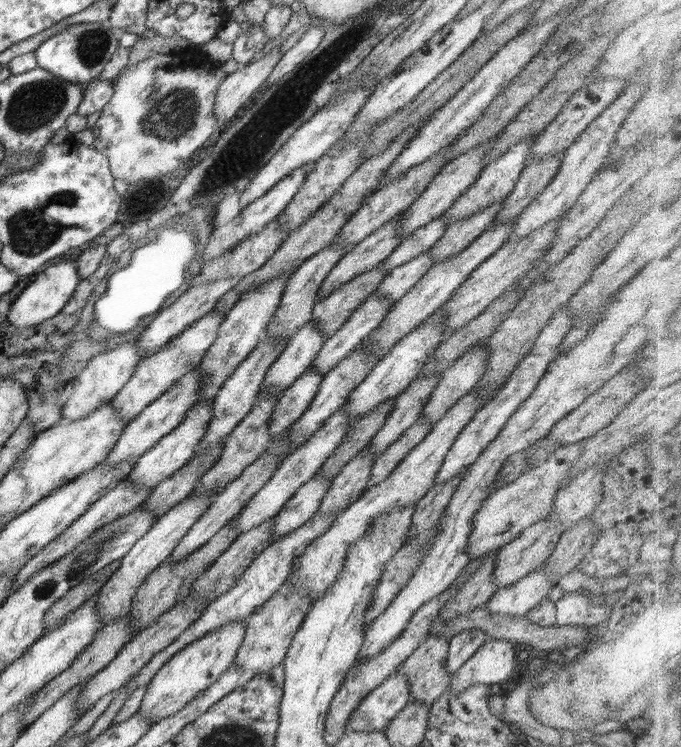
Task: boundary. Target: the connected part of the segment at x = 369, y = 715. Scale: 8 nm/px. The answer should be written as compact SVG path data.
M397 672L378 688L368 693L353 710L347 722L347 731L383 730L411 701L410 687Z

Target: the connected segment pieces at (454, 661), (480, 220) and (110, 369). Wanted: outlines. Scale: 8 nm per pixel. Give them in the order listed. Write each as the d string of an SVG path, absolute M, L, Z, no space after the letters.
M478 628L465 630L449 638L445 670L455 673L472 655L489 639L489 636Z
M497 202L478 214L470 216L450 224L442 235L442 238L429 250L432 262L438 263L446 260L450 256L456 256L471 242L474 242L488 225L496 218L498 209L503 202Z
M134 339L132 342L120 344L116 349L100 353L87 362L86 368L74 381L74 393L61 408L62 419L84 418L119 393L119 390L132 378L136 365L141 361L141 356L138 354L138 341L139 339L137 341Z

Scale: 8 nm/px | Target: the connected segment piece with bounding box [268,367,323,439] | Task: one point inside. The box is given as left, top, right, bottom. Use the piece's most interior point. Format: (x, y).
(293, 401)

